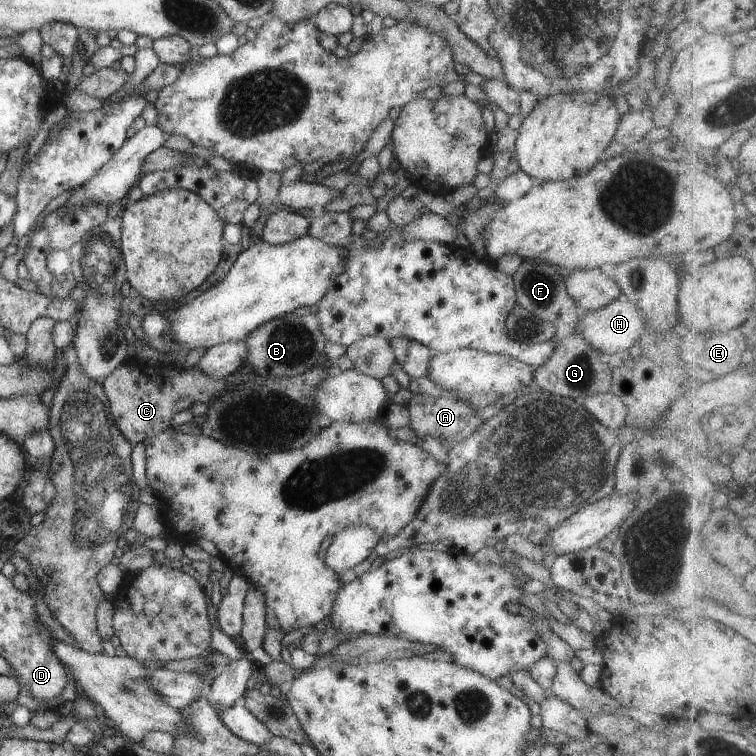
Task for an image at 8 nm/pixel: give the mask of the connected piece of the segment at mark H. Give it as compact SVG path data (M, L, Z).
M620 297L598 310L585 313L577 322L575 329L579 330L581 337L585 338L592 348L609 357L618 351L628 351L630 346L642 336L646 326L647 323L639 308L624 297Z

